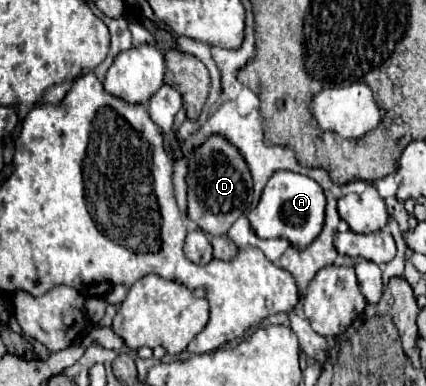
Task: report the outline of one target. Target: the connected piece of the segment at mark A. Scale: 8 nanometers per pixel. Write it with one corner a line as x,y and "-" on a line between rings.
276,171
264,187
258,207
248,215
248,221
260,239
280,237
280,239
286,239
292,247
304,249
322,231
324,207
326,207
324,191
314,179
292,171

